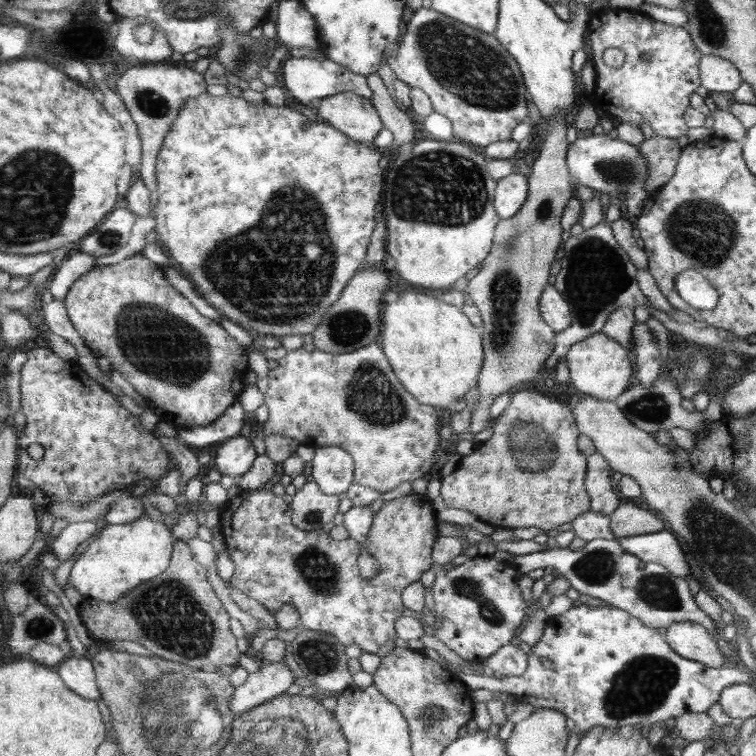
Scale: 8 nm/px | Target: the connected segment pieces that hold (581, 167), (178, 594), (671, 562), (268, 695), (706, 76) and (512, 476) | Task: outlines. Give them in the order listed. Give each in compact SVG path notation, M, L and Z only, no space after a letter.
M608 135L576 138L567 149L567 167L574 183L622 198L623 210L630 223L634 224L636 218L644 213L644 205L650 197L645 189L648 167L647 160L644 155L640 155L638 147L630 146L622 140L612 140Z
M176 539L173 543L170 565L162 575L142 583L142 586L134 588L132 592L121 596L114 602L106 603L104 600L95 598L83 598L78 606L80 619L84 622L90 638L95 642L132 640L166 660L206 672L214 672L219 666L226 664L236 667L241 653L236 646L237 638L230 631L229 619L231 617L214 593L206 574L206 568L194 559L186 541Z
M652 532L616 539L620 548L643 562L656 562L672 573L672 576L686 579L691 575L684 552L678 540L666 532Z
M285 660L260 661L258 672L250 673L246 682L236 688L229 700L229 710L233 712L235 718L238 718L251 708L286 693L295 680Z
M702 55L698 68L703 93L734 93L742 83L738 68L719 56Z
M511 392L510 404L506 407L506 410L495 419L493 423L492 437L486 442L480 443L475 446L472 454L461 457L455 470L441 479L441 493L446 506L449 508L462 508L475 514L482 522L487 522L493 525L495 528L514 529L514 528L530 528L536 526L536 528L542 528L551 534L556 530L560 524L566 524L566 522L572 522L579 514L588 512L590 508L590 497L585 489L585 478L587 473L587 456L584 455L577 447L576 440L580 436L581 432L576 427L576 421L572 415L572 412L566 408L564 404L560 402L554 402L542 394L536 394L536 392Z

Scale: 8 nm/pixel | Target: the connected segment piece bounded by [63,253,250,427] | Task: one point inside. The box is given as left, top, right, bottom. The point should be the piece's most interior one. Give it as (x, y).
(189, 370)

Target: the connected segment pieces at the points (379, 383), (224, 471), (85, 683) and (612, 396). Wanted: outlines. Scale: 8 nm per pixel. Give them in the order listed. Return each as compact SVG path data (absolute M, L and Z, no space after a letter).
M375 343L368 344L356 352L347 354L326 353L315 349L308 352L304 348L288 351L278 361L276 368L269 370L268 390L264 400L269 417L263 422L266 435L277 432L289 436L299 444L317 447L338 447L349 452L354 461L354 483L369 486L378 492L395 489L403 482L414 482L424 477L434 466L435 453L440 442L438 415L441 409L420 404L410 396L398 378L394 376L390 363L382 348Z
M236 436L224 441L213 462L216 463L216 470L220 474L237 479L250 470L257 456L250 441L245 437Z
M89 655L65 658L54 668L64 685L86 700L101 698Z
M600 332L591 334L573 345L564 358L568 362L569 381L574 384L573 388L592 397L615 402L631 386L634 381L631 377L633 355L619 342Z

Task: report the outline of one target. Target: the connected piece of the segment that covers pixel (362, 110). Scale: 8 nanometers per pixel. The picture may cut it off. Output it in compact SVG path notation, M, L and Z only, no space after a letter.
M342 92L322 99L316 114L322 122L358 143L373 143L384 128L370 100L354 92Z

